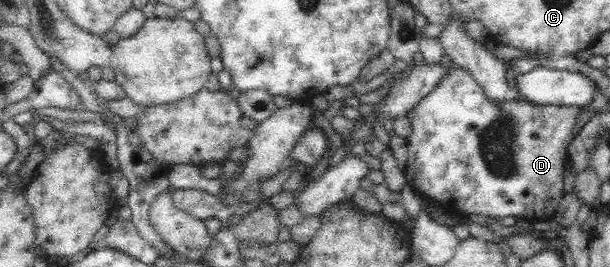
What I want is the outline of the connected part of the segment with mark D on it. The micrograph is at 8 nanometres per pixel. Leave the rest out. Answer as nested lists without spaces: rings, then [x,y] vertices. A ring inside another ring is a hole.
[[[450,65],[449,70],[439,79],[437,86],[434,86],[434,89],[428,95],[425,95],[416,103],[412,112],[406,115],[412,125],[412,133],[407,137],[407,163],[403,170],[408,186],[436,204],[440,212],[447,213],[457,220],[466,218],[468,215],[486,215],[497,219],[515,217],[516,219],[527,220],[530,223],[552,219],[559,201],[566,195],[564,193],[564,171],[566,170],[567,149],[570,145],[567,140],[571,136],[581,109],[576,105],[540,105],[528,100],[516,101],[512,98],[509,100],[508,107],[496,105],[486,97],[482,86],[462,66]]]

